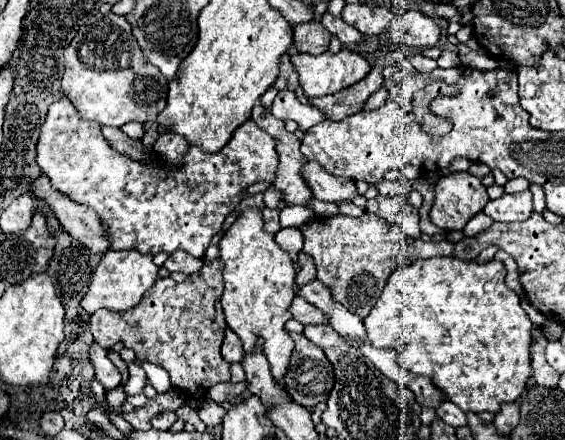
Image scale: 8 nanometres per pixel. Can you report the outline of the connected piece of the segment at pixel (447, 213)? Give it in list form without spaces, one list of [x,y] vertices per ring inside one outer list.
[[[451,172],[435,184],[435,200],[429,212],[437,228],[461,230],[489,202],[481,178],[469,172]]]

